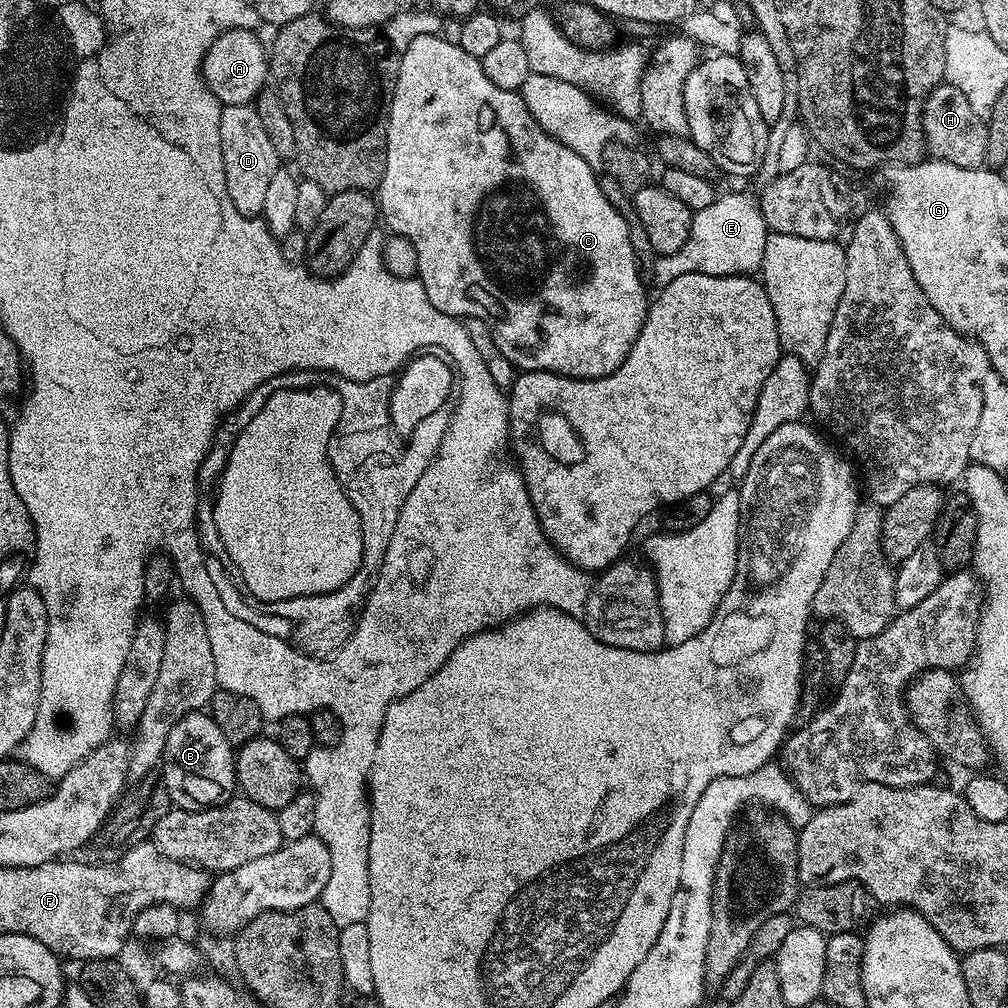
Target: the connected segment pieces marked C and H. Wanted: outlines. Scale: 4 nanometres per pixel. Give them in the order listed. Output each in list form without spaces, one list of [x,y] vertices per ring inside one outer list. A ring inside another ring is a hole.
[[[423,32],[407,41],[404,52],[399,53],[400,69],[396,79],[396,89],[392,95],[392,105],[388,115],[388,145],[386,146],[386,170],[378,189],[378,212],[388,223],[389,233],[397,232],[412,243],[416,251],[415,275],[424,283],[426,296],[438,310],[457,318],[482,318],[490,326],[494,346],[506,354],[506,358],[517,368],[526,372],[556,372],[559,376],[569,376],[575,380],[597,380],[609,376],[622,362],[634,346],[648,313],[650,296],[644,293],[640,281],[641,269],[638,257],[630,242],[630,234],[622,214],[606,202],[602,194],[600,176],[593,165],[587,164],[570,146],[562,146],[530,114],[526,102],[519,92],[502,90],[486,78],[480,57],[466,54],[459,44],[444,39],[443,35]]]
[[[947,82],[938,85],[924,103],[922,114],[924,127],[924,146],[927,155],[933,160],[950,162],[963,168],[978,168],[986,161],[986,138],[988,125],[986,120],[974,114],[973,107],[965,94]]]

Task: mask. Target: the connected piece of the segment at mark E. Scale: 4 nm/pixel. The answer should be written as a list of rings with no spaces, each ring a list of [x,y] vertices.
[[[728,192],[717,195],[710,206],[692,213],[690,238],[674,254],[656,256],[650,265],[656,286],[674,282],[682,274],[711,276],[752,276],[760,272],[769,230],[760,213],[760,202],[748,192]]]

